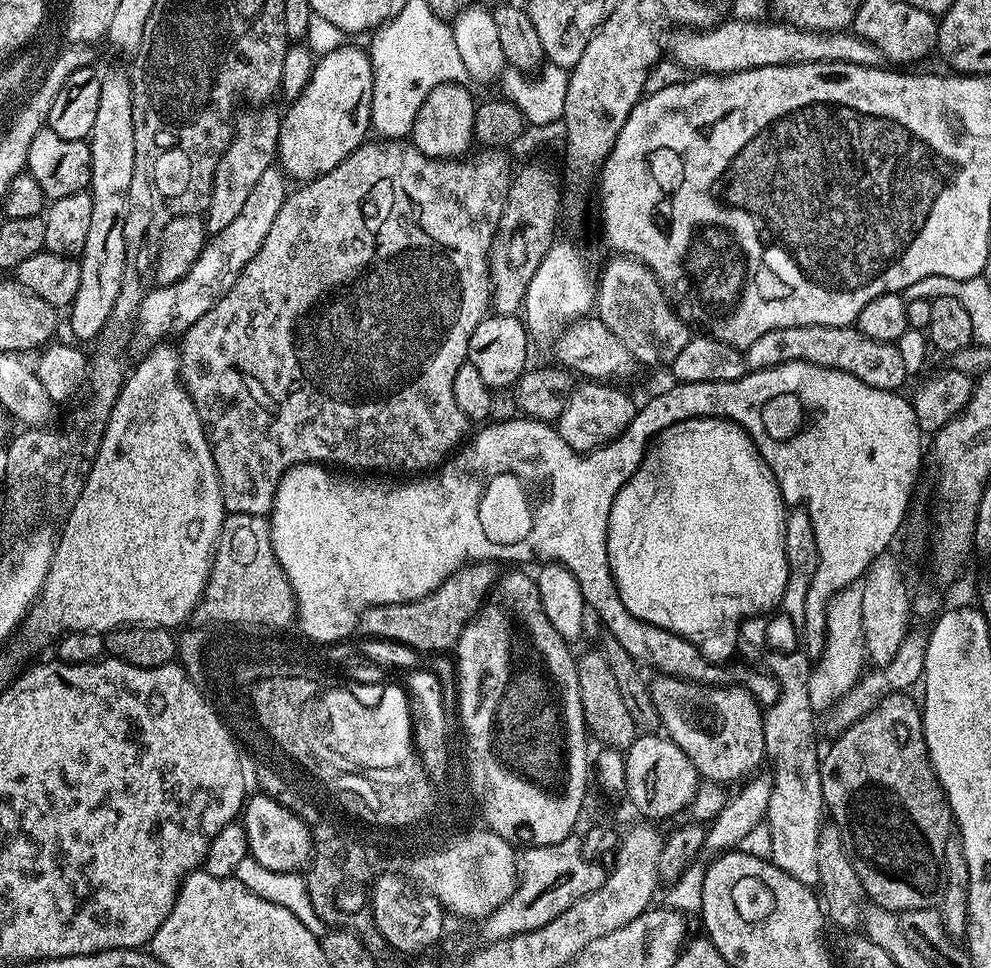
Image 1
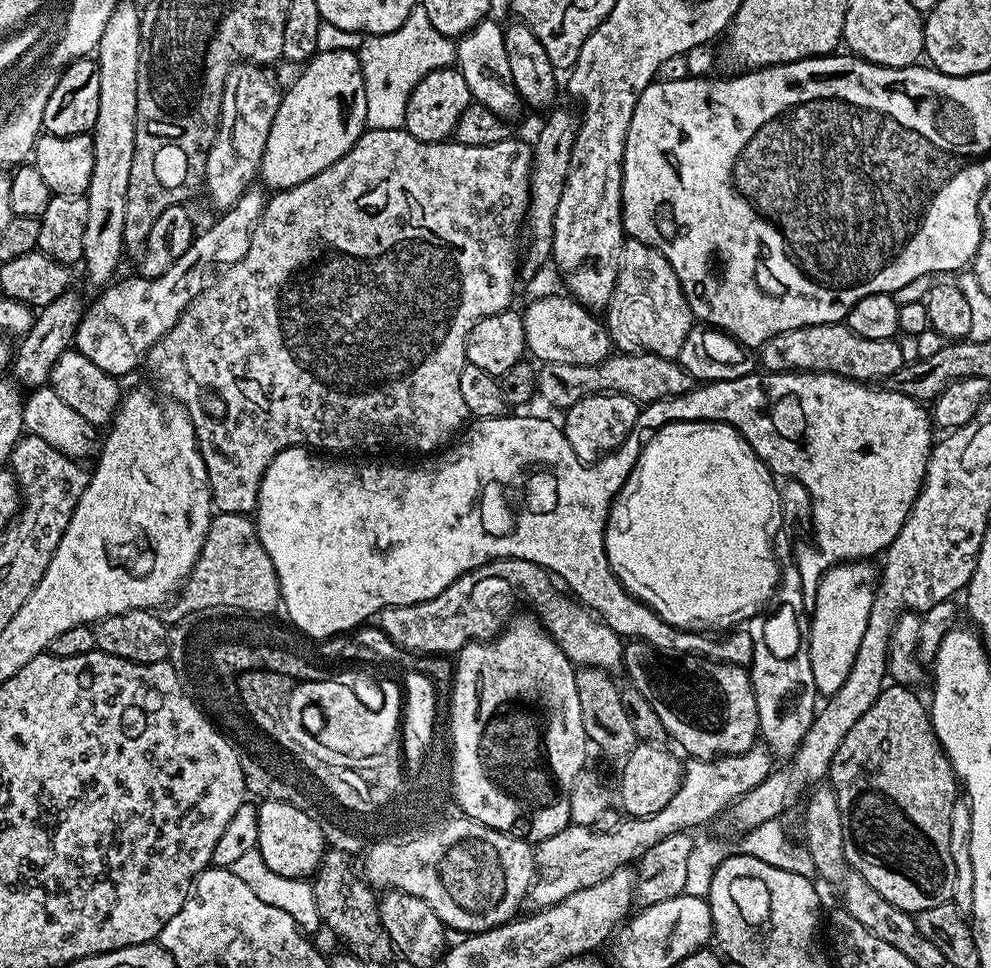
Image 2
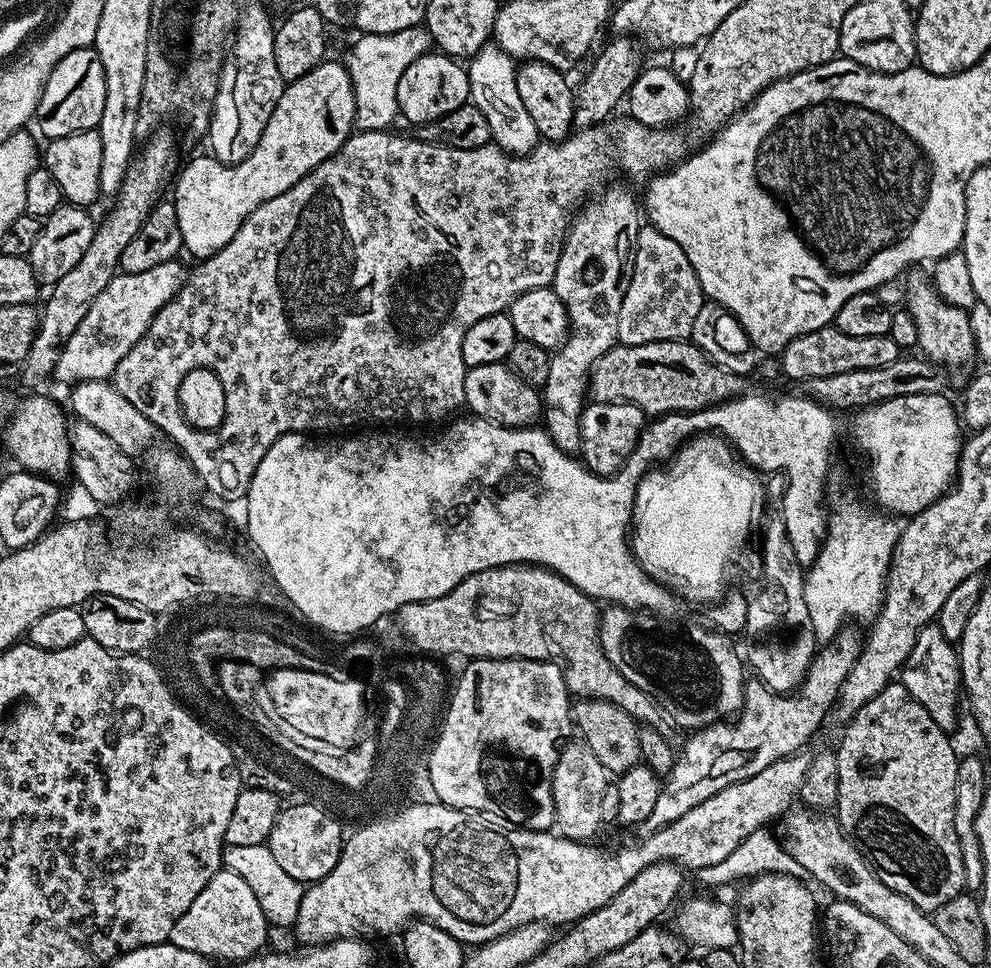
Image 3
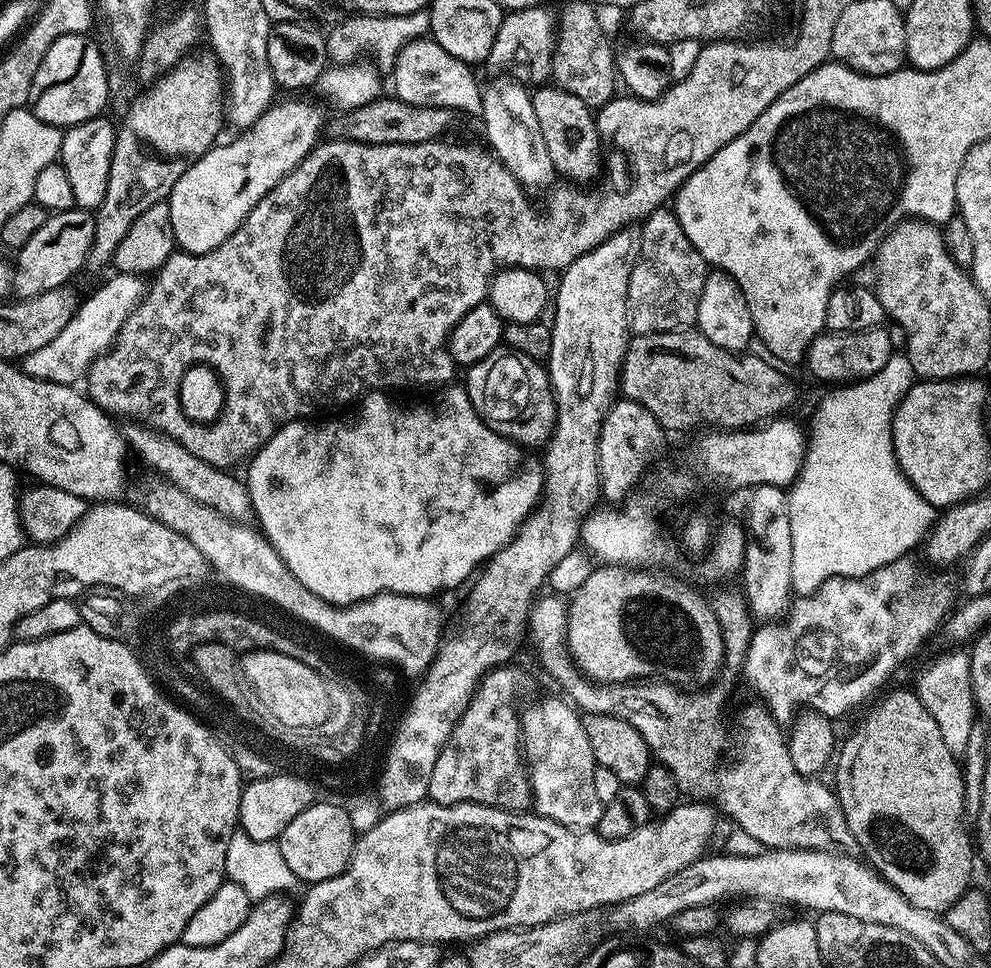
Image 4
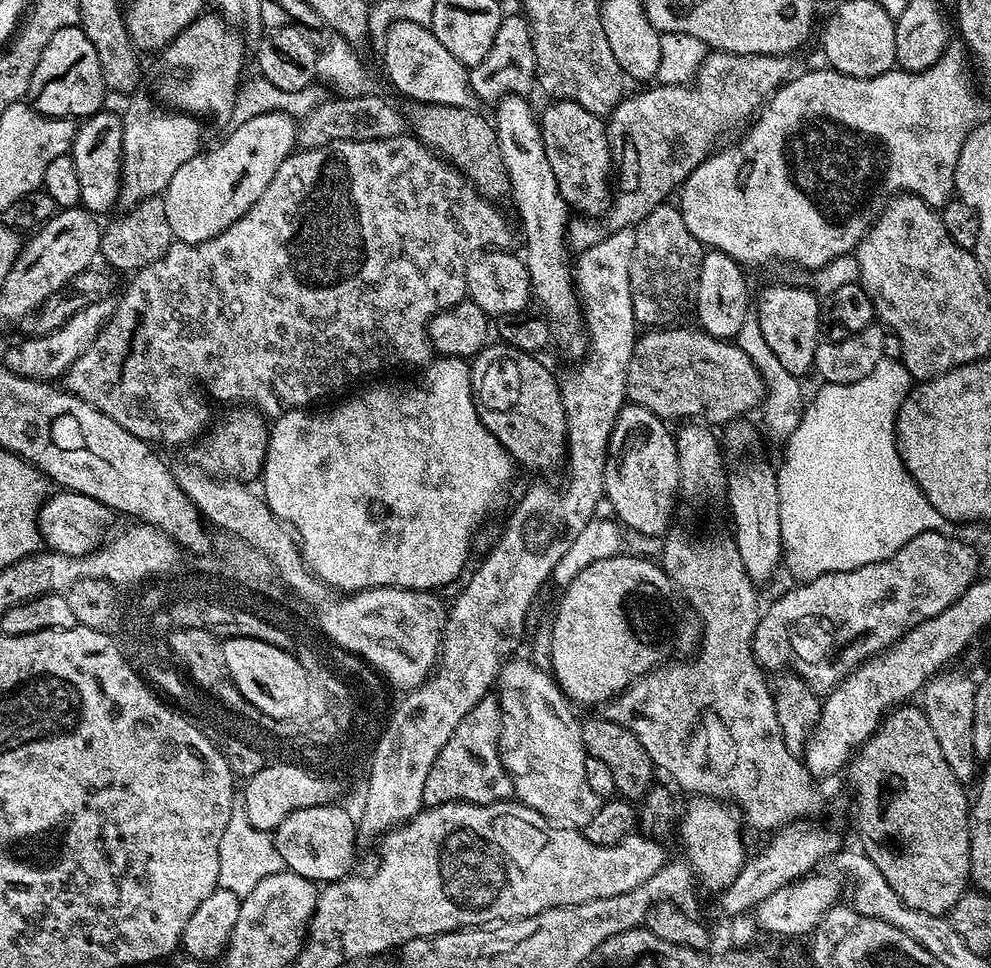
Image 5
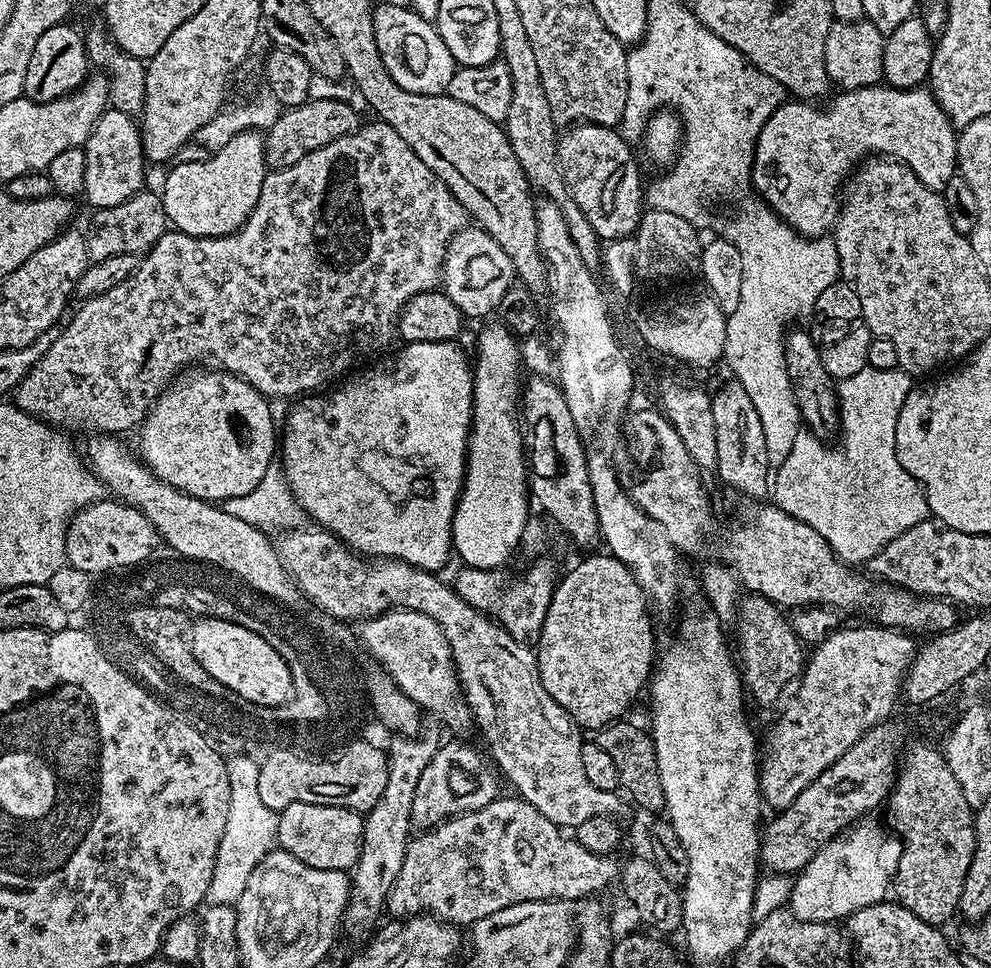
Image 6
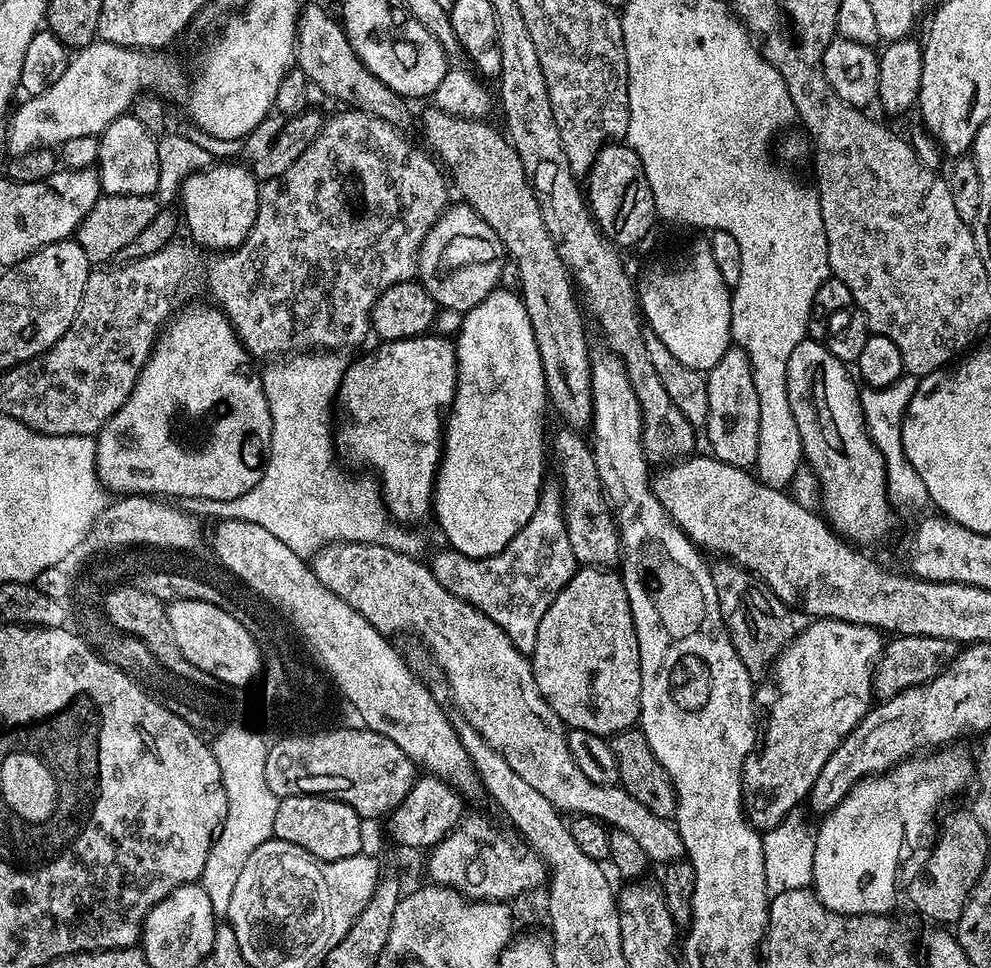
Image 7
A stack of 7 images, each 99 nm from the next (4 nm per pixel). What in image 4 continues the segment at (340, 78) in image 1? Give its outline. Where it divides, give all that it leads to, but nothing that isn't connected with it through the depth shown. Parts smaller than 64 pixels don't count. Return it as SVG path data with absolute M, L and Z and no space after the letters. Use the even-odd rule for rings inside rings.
M284 100L273 103L253 125L243 129L237 140L229 144L217 143L202 158L198 158L174 182L174 190L168 195L170 223L174 226L174 238L183 251L190 254L206 254L238 226L306 158L321 139L320 127L324 116L316 104L308 100Z

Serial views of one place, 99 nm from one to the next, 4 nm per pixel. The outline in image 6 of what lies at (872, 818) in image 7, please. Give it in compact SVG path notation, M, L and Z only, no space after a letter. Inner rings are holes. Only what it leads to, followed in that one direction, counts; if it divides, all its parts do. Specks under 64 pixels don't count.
M857 823L822 846L795 877L790 910L798 919L823 924L840 922L889 895L890 881L895 877L904 845L883 827L875 828L868 823Z

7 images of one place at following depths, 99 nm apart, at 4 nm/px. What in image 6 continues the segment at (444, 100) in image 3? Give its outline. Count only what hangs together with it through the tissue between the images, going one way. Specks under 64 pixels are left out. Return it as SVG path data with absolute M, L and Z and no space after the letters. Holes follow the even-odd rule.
M384 2L381 8L379 5L373 11L372 21L378 54L390 78L394 78L402 90L435 96L447 93L448 83L458 65L450 50L446 50L446 44L439 36L435 23L424 20L411 7L394 6L390 2Z

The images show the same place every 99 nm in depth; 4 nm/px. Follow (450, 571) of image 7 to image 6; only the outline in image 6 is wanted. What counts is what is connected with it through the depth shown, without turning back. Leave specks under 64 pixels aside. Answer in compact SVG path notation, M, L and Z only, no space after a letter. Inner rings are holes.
M536 560L521 576L516 576L507 584L504 581L504 572L500 570L485 570L483 568L461 567L461 572L454 579L454 587L457 594L470 606L474 606L485 616L496 621L501 628L504 628L518 643L532 646L539 641L540 631L546 618L546 610L550 610L552 595L558 583L558 571L548 560Z

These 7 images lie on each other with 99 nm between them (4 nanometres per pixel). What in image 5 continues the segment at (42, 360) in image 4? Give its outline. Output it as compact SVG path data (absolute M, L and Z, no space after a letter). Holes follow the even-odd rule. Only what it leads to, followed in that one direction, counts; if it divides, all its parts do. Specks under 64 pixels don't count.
M111 299L98 302L94 306L86 306L86 310L78 310L78 314L74 314L74 318L70 318L70 322L66 322L66 326L53 332L32 334L29 340L20 340L17 344L10 345L2 356L6 370L10 370L22 378L45 382L52 382L63 377L69 366L88 349L90 342L94 342L94 338L98 338L98 334L104 329L104 323L112 315L113 307Z

